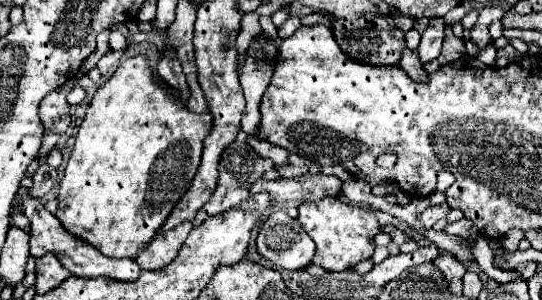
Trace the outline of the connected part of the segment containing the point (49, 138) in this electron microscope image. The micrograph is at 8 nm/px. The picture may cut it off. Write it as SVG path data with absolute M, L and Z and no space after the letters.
M45 132L41 150L39 150L39 154L37 154L37 160L39 160L39 158L45 158L45 156L57 146L57 140L59 140L59 134L55 134L55 132Z

